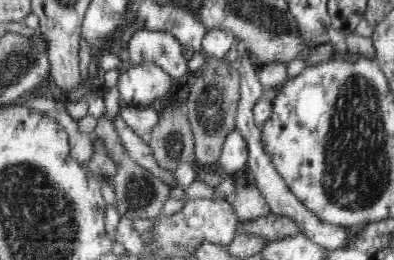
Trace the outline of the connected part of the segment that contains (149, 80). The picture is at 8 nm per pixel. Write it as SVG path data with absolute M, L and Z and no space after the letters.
M140 63L130 65L123 73L119 74L117 88L122 105L148 106L156 98L162 98L172 86L172 78L162 67L154 63Z

